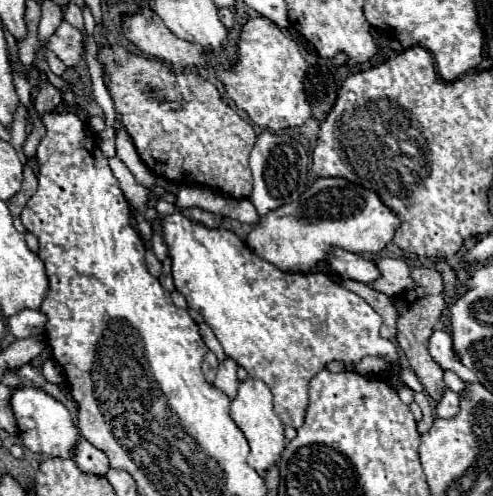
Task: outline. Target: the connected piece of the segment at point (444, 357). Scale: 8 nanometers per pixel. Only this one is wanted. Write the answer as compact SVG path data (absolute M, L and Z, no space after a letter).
M435 330L431 334L431 338L429 338L429 352L435 358L435 362L439 362L441 368L445 368L445 370L455 370L459 374L459 378L469 382L469 384L477 382L477 376L469 368L465 368L461 362L457 362L453 358L451 348L453 348L453 340L451 340L451 334L447 330Z

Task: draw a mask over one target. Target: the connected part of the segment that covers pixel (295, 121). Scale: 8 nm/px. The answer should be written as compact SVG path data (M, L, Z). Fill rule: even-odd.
M259 16L247 20L239 38L239 62L231 70L217 70L217 78L227 86L225 96L243 108L249 118L271 132L281 132L289 126L303 126L311 116L311 106L305 98L303 80L307 62L295 40L283 34L269 18Z

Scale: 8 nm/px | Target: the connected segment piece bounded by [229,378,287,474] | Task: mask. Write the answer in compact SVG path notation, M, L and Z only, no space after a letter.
M249 378L249 380L241 382L237 396L231 400L231 412L229 414L231 414L233 422L241 428L241 432L245 434L245 438L251 446L251 454L247 458L249 466L255 468L259 474L265 474L281 458L281 452L285 450L285 444L287 444L285 434L283 434L283 422L273 412L271 390L261 380Z

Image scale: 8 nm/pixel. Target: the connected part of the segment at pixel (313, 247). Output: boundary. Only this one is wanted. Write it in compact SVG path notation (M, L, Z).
M317 178L311 188L307 188L297 202L279 206L271 210L265 218L261 218L255 228L247 234L245 244L263 260L275 264L285 272L309 272L317 262L329 256L331 248L343 248L347 252L363 254L363 252L381 252L387 242L393 240L393 234L401 220L379 200L379 196L371 190L365 190L359 184L351 184L343 178Z

